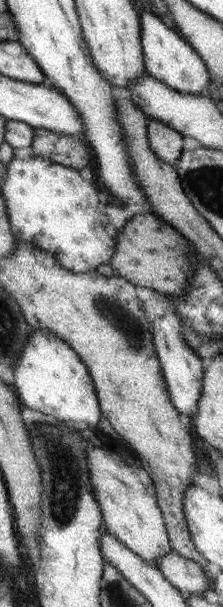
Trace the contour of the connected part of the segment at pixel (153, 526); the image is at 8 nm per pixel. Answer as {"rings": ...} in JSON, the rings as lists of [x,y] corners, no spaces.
{"rings":[[[78,430],[86,434],[86,447],[89,448],[90,479],[93,480],[94,494],[101,504],[105,516],[105,528],[116,538],[121,539],[130,550],[141,555],[148,562],[157,564],[172,549],[165,516],[157,502],[157,492],[153,478],[138,464],[130,466],[120,460],[108,446],[100,442],[100,434],[92,430]]]}

